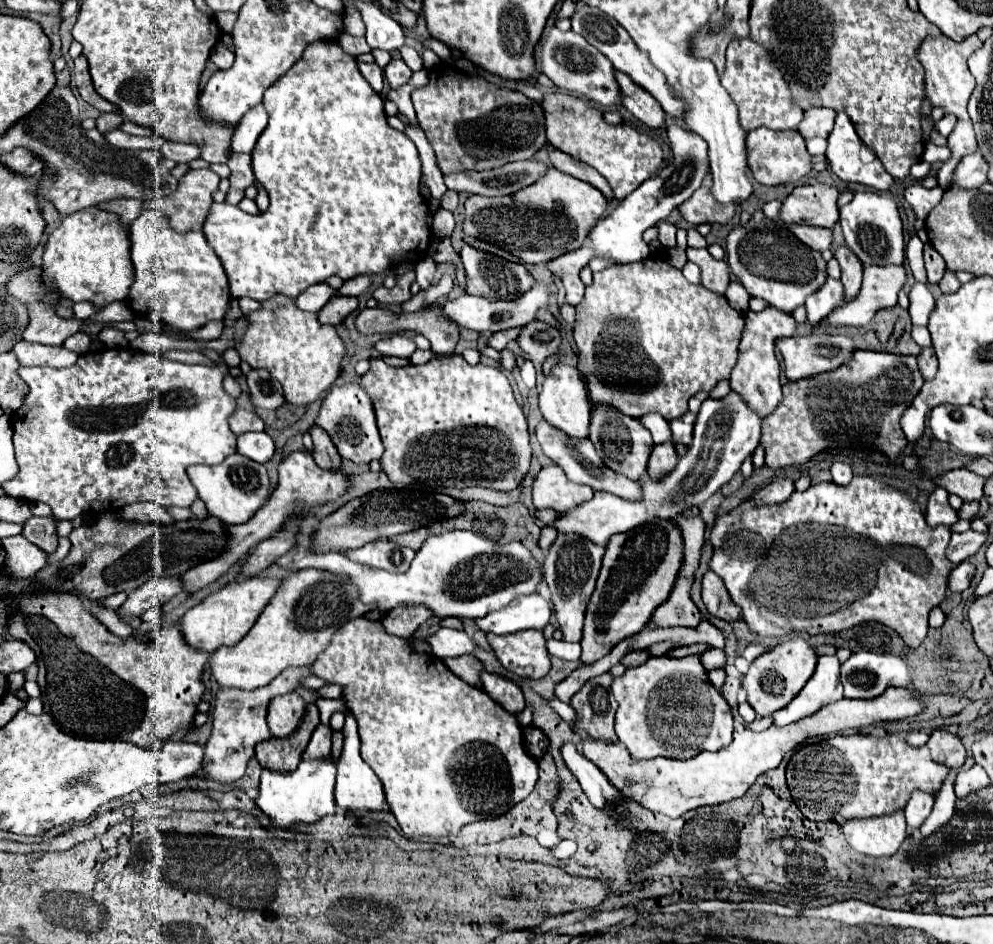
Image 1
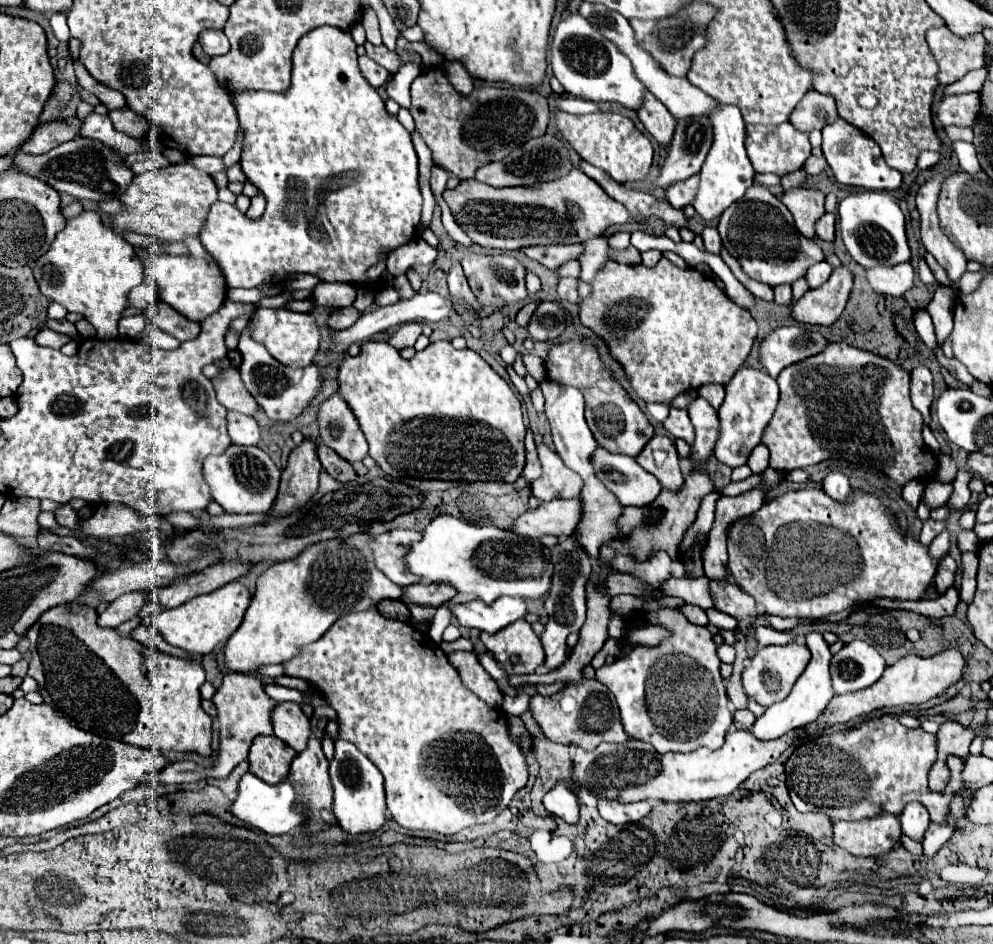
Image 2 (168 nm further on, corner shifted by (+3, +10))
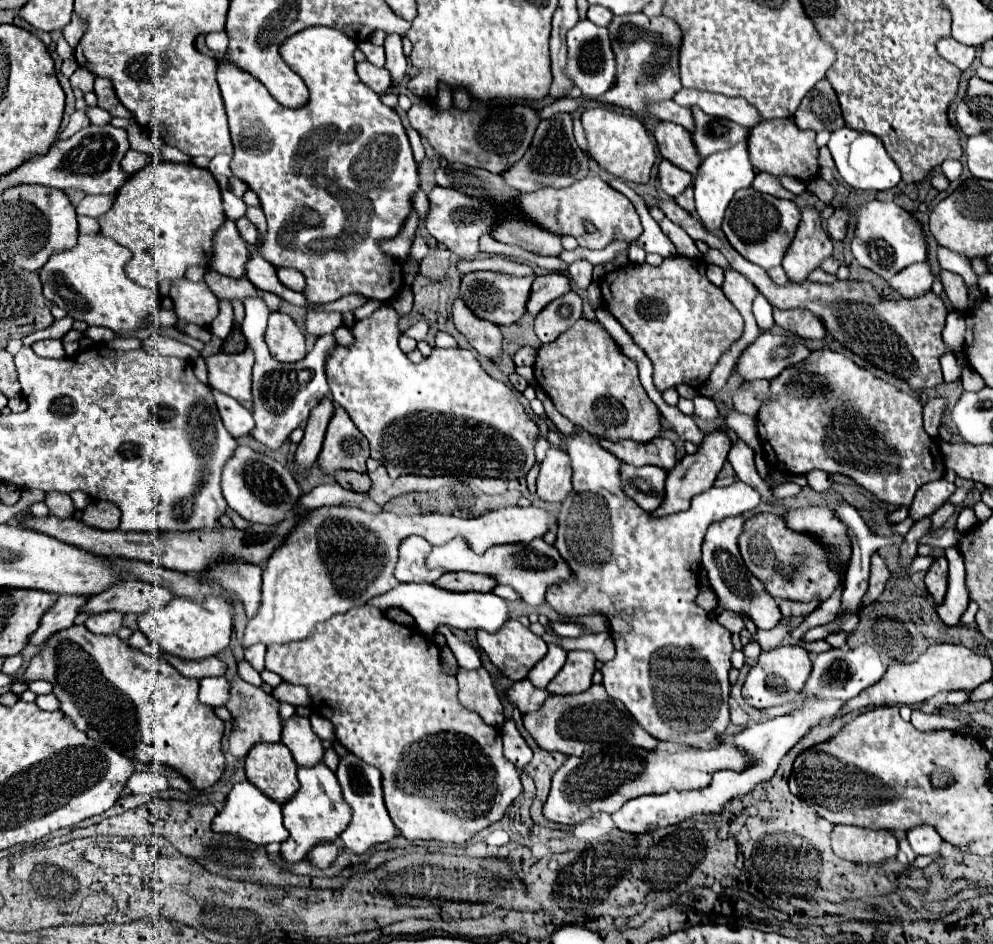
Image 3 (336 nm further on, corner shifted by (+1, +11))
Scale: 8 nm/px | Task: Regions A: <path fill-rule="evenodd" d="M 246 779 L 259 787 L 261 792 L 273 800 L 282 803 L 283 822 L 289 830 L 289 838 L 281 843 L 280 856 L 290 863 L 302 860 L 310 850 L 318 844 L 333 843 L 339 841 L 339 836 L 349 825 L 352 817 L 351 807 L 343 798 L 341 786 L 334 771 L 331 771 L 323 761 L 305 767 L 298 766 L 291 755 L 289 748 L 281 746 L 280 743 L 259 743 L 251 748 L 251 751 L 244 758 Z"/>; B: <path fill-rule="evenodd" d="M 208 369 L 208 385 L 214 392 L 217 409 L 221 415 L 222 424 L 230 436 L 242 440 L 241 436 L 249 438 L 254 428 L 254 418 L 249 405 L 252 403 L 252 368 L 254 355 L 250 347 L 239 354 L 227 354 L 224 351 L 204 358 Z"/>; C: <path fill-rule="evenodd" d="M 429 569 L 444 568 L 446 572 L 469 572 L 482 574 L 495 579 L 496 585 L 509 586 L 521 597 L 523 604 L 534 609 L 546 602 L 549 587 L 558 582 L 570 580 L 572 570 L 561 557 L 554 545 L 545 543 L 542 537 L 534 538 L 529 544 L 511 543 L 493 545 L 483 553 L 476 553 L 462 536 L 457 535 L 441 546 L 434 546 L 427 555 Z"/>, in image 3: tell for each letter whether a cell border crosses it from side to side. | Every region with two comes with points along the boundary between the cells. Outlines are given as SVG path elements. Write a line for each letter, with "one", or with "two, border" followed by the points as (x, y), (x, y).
A: two, border (298, 766), (295, 773), (299, 784), (298, 787), (290, 798), (282, 803)
B: two, border (212, 389), (214, 388), (223, 394), (230, 395), (241, 404), (248, 406)
C: one

